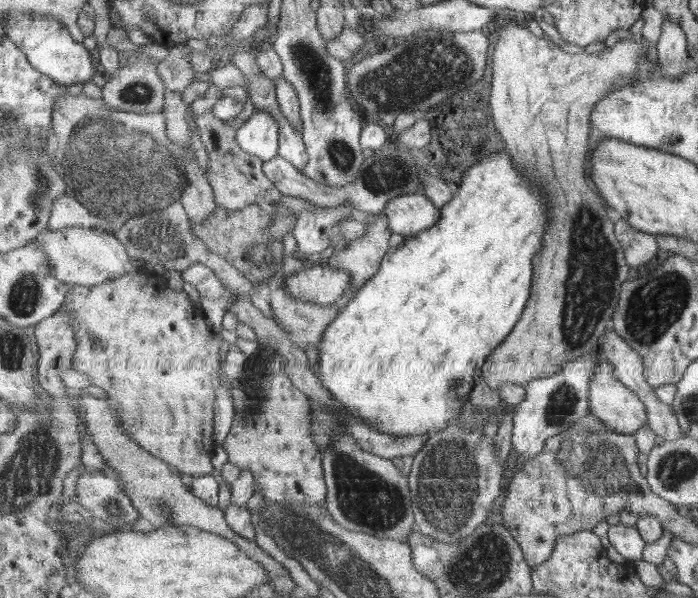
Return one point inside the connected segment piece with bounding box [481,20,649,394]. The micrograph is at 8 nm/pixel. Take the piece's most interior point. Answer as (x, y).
(543, 98)

